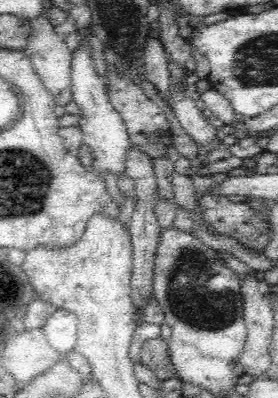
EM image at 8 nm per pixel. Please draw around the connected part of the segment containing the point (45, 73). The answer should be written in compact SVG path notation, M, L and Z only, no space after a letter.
M43 16L38 20L29 22L27 32L27 45L24 52L28 53L32 59L32 65L36 69L42 84L46 90L53 96L55 103L60 106L67 106L72 102L71 93L71 60L73 52L64 41L64 38L57 35L54 26Z

